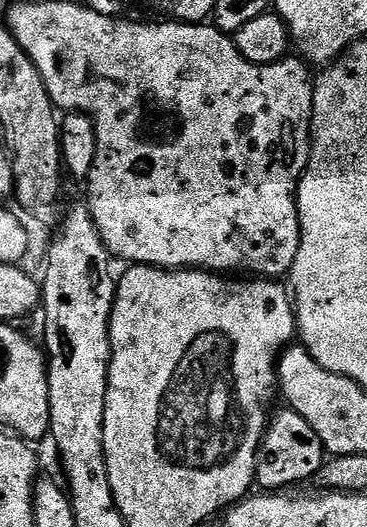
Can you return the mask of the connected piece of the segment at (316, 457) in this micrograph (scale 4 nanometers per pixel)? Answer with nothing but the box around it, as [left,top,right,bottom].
[254,407,328,491]

